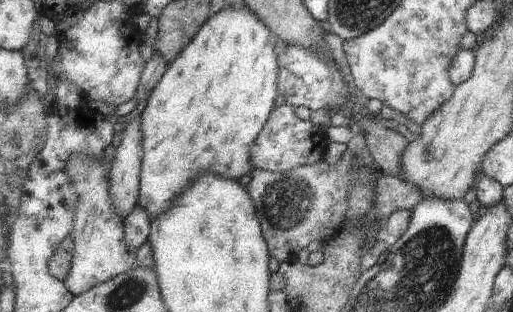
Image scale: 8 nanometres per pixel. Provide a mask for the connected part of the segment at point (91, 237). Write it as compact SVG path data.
M73 156L68 161L68 172L76 187L80 205L76 211L76 220L71 233L75 239L75 246L71 251L70 270L63 282L75 296L137 265L135 252L128 252L123 243L123 224L112 213L105 171L105 166L99 158Z

